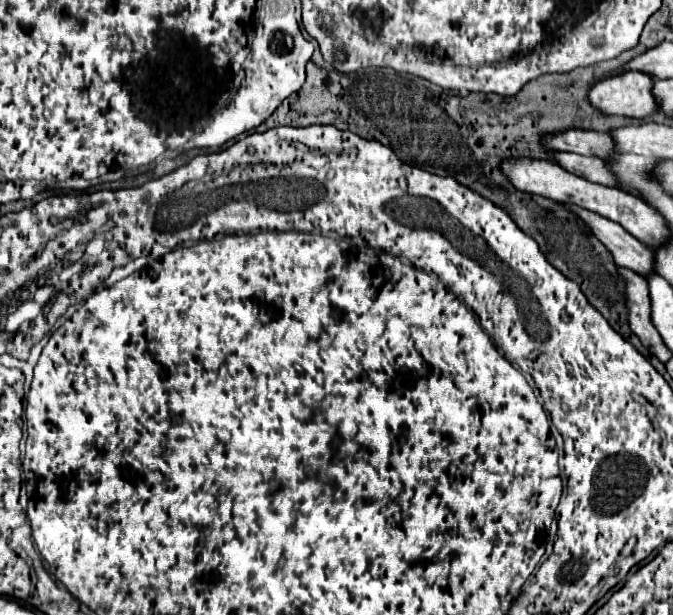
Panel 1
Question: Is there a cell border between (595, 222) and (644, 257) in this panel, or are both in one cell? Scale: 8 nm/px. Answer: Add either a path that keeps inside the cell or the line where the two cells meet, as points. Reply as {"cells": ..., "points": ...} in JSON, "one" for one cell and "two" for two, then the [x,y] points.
{"cells":"one","points":[[641,259]]}

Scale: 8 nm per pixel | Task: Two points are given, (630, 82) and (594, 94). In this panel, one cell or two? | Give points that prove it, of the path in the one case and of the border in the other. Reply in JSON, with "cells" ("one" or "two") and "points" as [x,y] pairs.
{"cells":"one","points":[[613,97]]}

